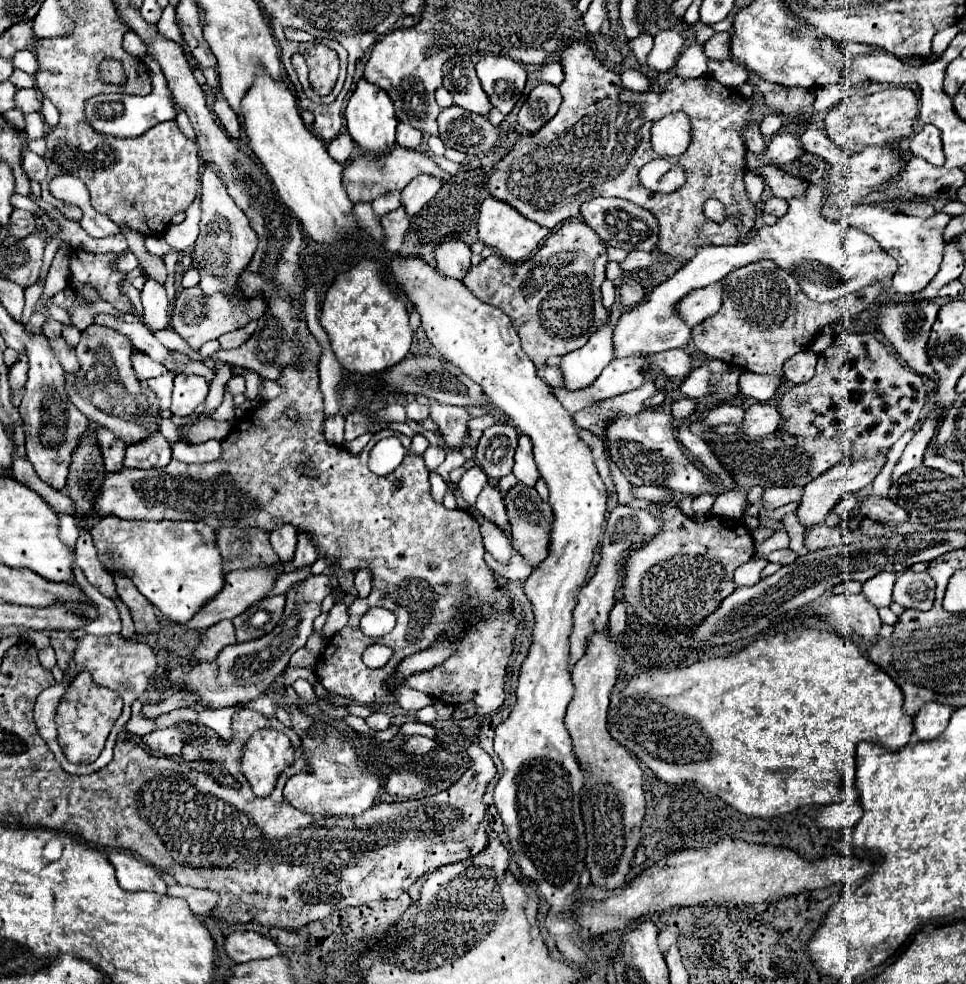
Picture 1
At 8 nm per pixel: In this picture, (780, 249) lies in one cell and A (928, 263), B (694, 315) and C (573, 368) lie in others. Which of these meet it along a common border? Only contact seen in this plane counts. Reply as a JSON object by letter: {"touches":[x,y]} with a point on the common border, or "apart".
{"A":{"touches":[866,234]},"B":{"touches":[685,296]},"C":{"touches":[612,340]}}

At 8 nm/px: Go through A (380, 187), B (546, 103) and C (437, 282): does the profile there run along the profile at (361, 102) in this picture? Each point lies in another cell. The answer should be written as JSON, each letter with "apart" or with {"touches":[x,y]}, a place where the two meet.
{"A":{"touches":[379,154]},"B":"apart","C":"apart"}

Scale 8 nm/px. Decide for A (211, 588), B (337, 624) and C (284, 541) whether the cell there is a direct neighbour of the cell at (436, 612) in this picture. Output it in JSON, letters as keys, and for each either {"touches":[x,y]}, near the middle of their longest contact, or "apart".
{"A":{"touches":[159,520]},"B":{"touches":[337,632]},"C":{"touches":[285,524]}}

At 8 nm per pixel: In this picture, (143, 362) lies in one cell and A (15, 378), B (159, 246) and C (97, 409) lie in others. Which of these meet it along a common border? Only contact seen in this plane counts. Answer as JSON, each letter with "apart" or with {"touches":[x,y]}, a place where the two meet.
{"A":"apart","B":"apart","C":{"touches":[134,369]}}

